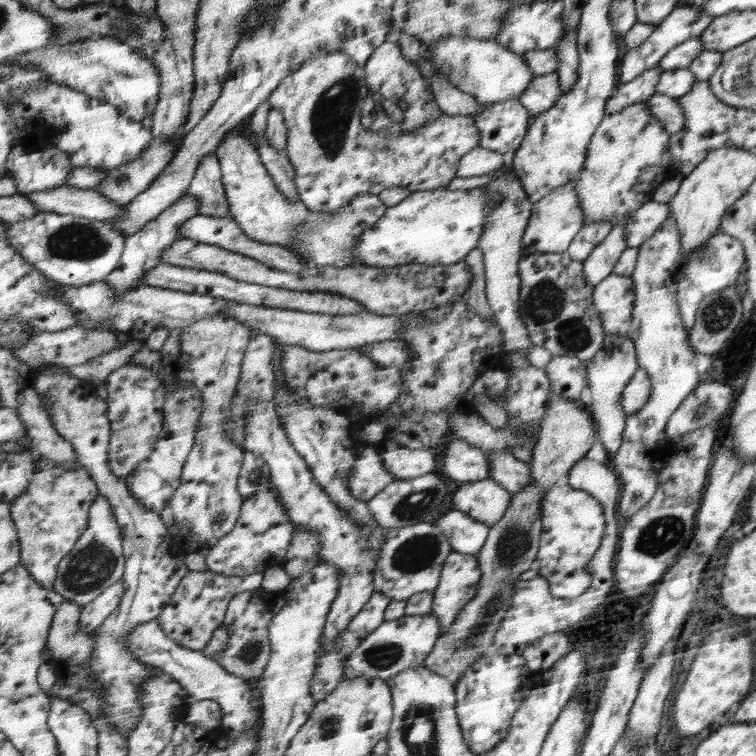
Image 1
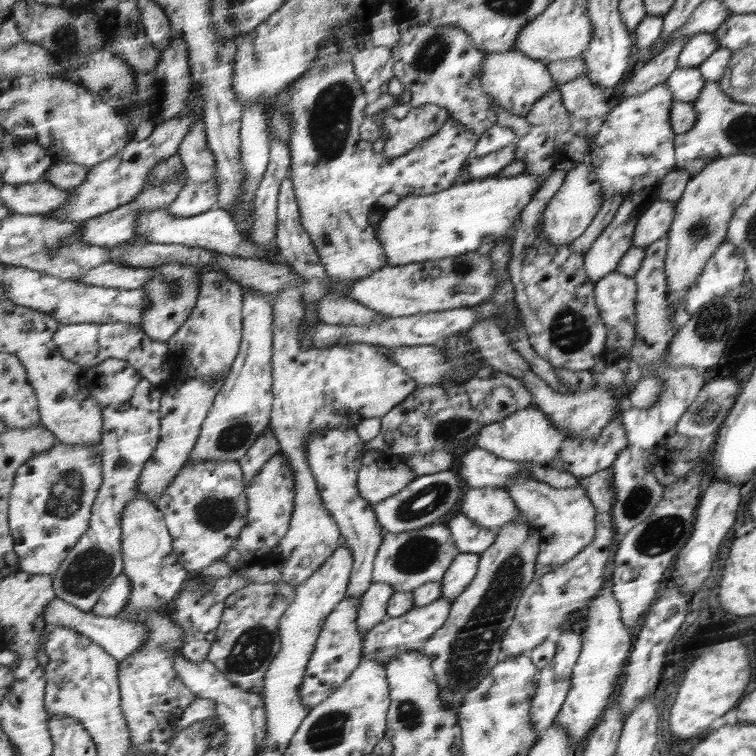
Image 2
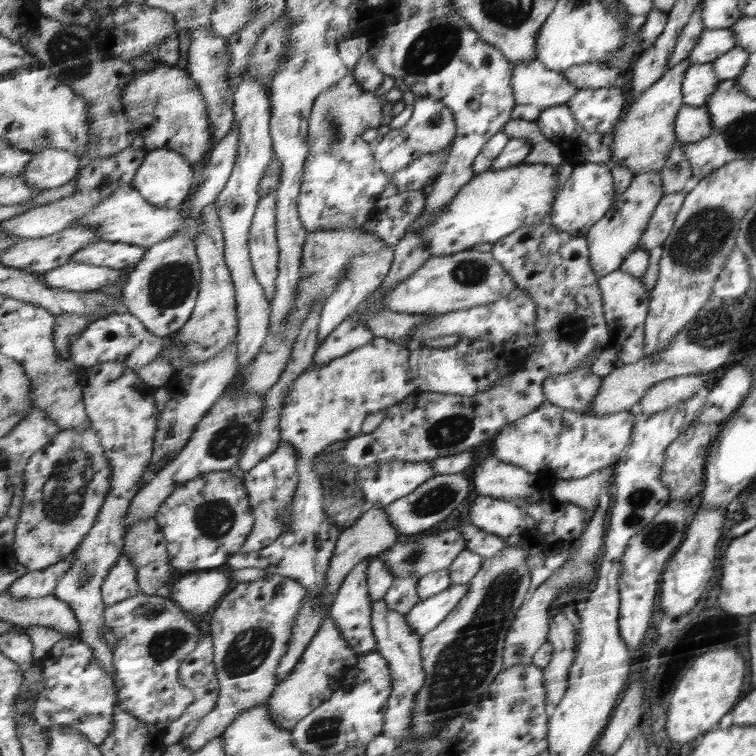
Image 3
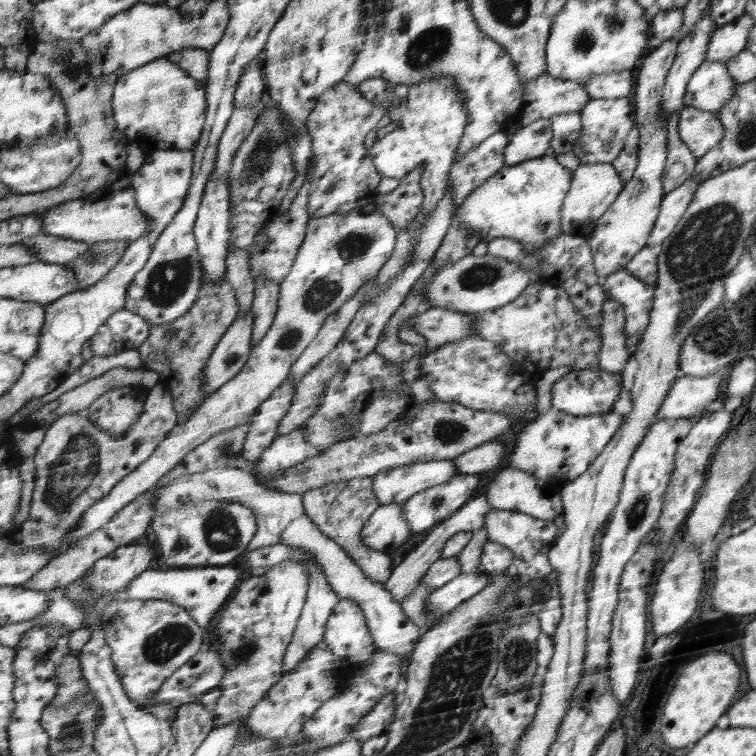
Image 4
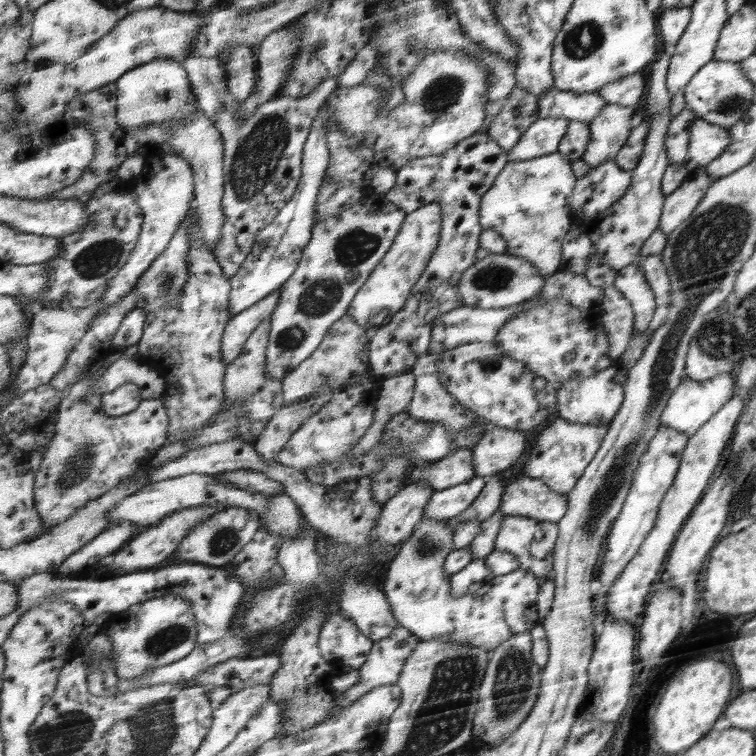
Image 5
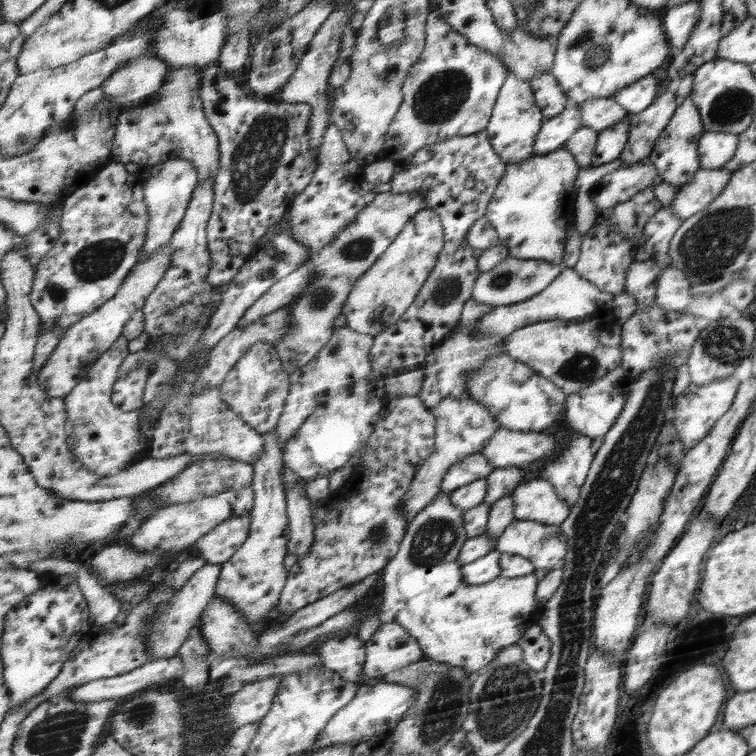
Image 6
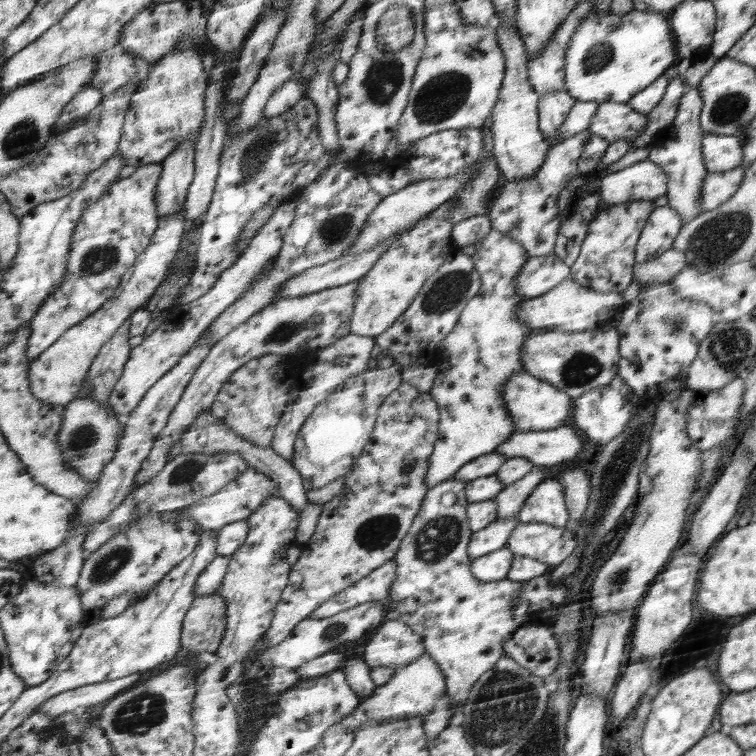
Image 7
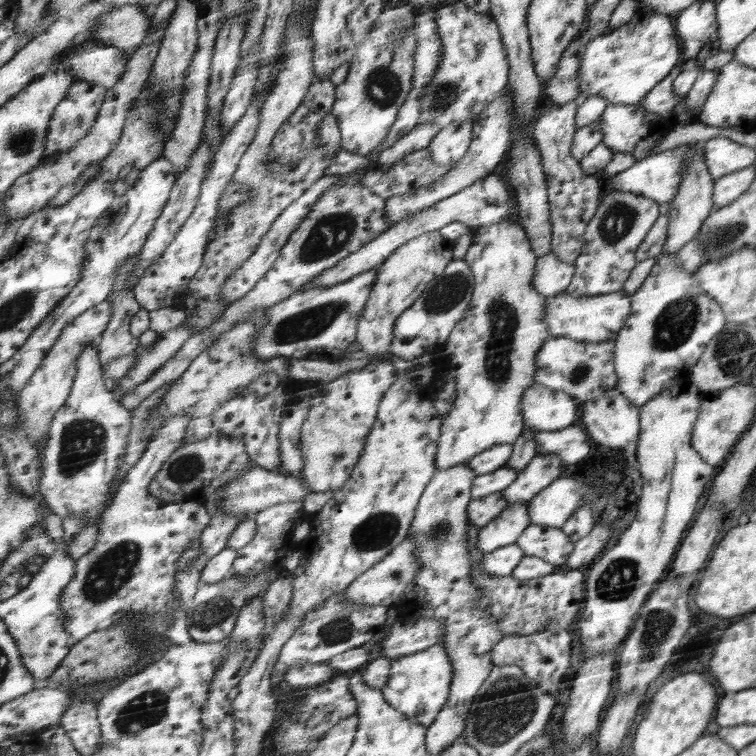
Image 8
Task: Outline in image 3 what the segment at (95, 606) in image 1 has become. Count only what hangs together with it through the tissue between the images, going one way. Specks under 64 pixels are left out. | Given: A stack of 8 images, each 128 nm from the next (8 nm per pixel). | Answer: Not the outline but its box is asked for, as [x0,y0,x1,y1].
[103,550,142,609]

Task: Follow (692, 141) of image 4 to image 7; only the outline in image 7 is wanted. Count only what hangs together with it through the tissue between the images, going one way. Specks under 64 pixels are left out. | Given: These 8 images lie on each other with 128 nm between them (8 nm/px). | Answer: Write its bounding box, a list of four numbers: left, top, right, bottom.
[701,133,743,172]

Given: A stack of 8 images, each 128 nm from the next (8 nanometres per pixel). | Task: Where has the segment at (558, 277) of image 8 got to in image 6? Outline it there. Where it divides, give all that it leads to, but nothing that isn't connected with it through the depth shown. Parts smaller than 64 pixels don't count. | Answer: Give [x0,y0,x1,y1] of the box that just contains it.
[470,256,565,307]

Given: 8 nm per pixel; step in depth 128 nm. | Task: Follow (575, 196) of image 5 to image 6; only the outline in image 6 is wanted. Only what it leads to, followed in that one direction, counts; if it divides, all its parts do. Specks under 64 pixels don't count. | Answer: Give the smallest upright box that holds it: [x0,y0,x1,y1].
[589,158,660,209]

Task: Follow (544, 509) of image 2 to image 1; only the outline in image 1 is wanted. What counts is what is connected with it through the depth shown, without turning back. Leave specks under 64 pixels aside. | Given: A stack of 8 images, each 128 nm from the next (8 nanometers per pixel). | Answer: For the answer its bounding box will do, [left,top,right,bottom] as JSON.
[488,450,606,598]

